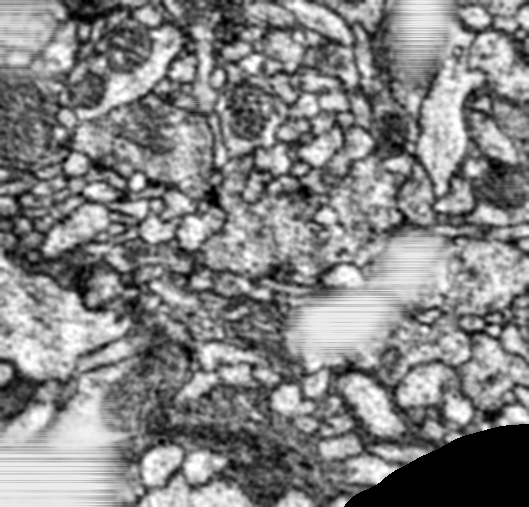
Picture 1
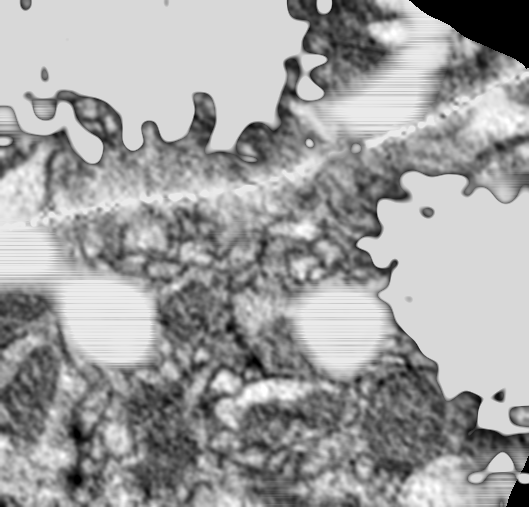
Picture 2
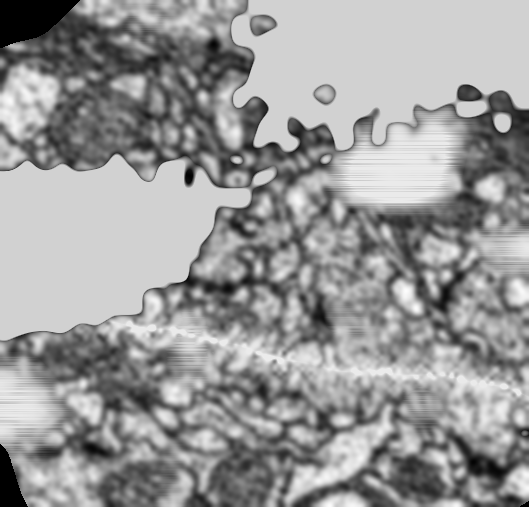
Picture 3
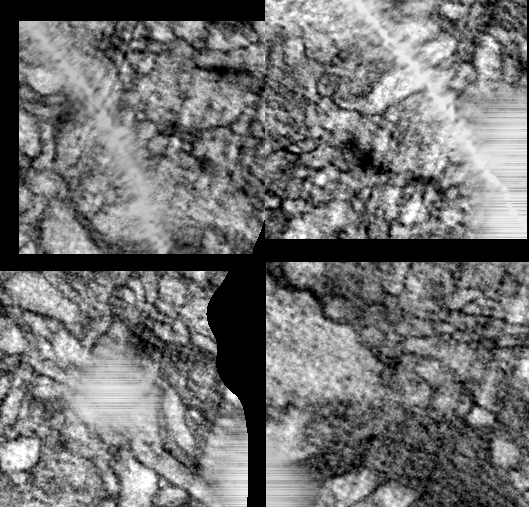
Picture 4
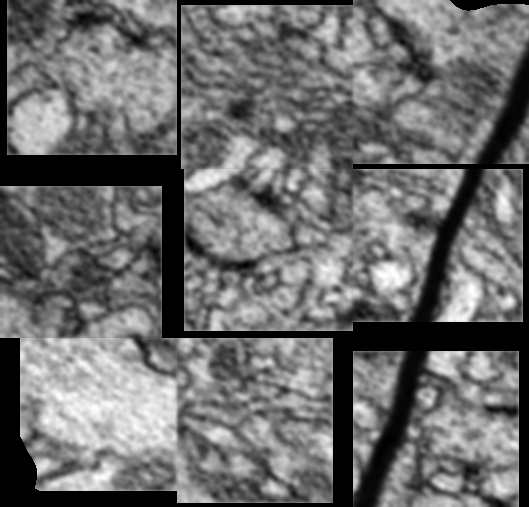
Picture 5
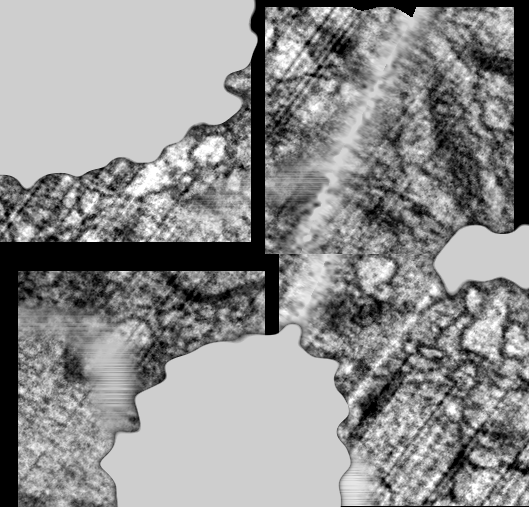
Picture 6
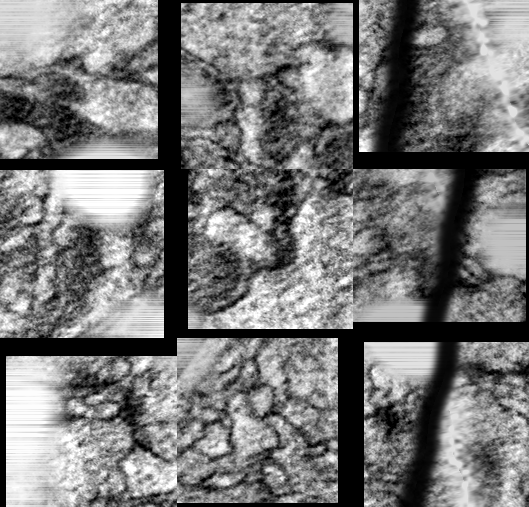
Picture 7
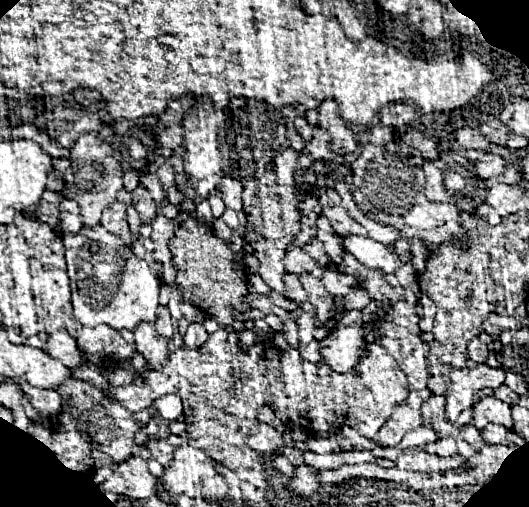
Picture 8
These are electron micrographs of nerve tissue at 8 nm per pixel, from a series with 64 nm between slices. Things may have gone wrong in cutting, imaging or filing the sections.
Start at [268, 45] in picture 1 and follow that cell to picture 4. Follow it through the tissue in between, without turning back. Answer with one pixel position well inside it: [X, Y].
[9, 340]

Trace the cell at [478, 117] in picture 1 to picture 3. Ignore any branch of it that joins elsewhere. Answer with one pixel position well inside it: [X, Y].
[347, 502]

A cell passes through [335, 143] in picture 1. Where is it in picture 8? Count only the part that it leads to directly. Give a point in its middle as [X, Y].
[340, 352]

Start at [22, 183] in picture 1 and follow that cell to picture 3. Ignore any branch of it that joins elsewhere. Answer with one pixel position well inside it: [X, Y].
[157, 105]

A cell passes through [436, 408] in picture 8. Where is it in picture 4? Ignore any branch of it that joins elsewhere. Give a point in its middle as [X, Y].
[110, 480]

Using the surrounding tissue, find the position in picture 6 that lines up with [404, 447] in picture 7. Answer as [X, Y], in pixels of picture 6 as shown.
[364, 341]

